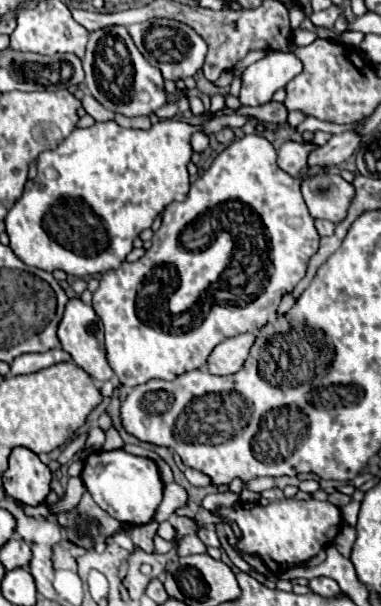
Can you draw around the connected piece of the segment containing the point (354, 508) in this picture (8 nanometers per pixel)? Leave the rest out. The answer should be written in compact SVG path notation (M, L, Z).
M352 500L349 504L341 508L342 520L345 525L355 527L360 510L360 503Z

